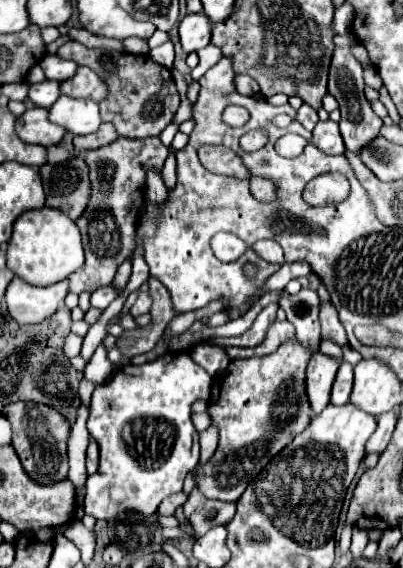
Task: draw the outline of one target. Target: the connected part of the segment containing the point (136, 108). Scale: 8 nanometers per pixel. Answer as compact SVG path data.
M66 41L58 55L64 59L72 59L78 65L90 67L110 89L108 97L100 101L102 121L108 121L116 127L122 137L144 139L150 135L160 135L160 131L170 125L178 105L180 93L174 85L170 69L152 61L148 55L132 55L110 49L88 49L82 43Z

